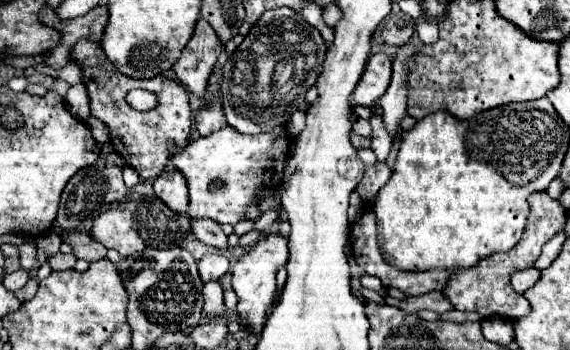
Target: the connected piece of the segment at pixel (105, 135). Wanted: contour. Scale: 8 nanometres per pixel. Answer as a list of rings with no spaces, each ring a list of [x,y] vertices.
[[[89,117],[87,125],[89,125],[89,129],[91,129],[91,133],[99,145],[103,145],[109,139],[109,129],[97,117]]]

